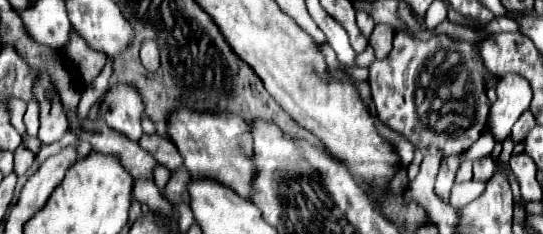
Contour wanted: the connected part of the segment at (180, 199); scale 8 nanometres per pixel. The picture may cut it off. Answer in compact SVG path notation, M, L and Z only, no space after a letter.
M179 167L177 171L171 173L171 177L169 177L165 189L161 191L161 195L173 205L187 203L189 195L185 195L185 179L189 179L189 171L185 167Z

